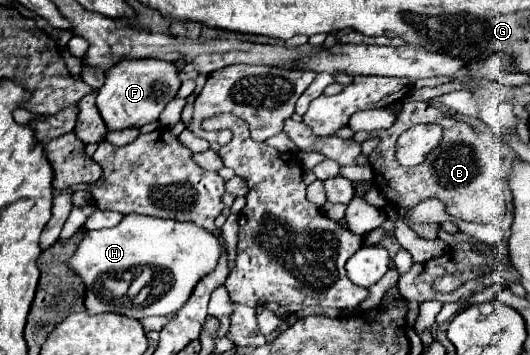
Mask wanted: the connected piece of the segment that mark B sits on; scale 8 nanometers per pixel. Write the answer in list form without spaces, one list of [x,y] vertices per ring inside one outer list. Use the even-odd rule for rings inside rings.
[[[406,100],[404,108],[398,112],[396,126],[392,126],[390,130],[374,132],[372,136],[368,132],[358,132],[354,136],[354,140],[358,140],[360,144],[370,138],[380,140],[380,144],[376,146],[373,154],[368,157],[376,188],[380,188],[386,194],[388,202],[392,206],[396,206],[398,210],[402,210],[402,208],[410,210],[426,198],[438,198],[446,204],[446,212],[450,216],[460,218],[464,222],[492,222],[506,212],[504,188],[500,190],[500,184],[492,184],[490,176],[482,176],[486,170],[486,168],[482,168],[482,154],[484,154],[486,146],[480,140],[478,132],[472,126],[468,126],[466,122],[458,122],[458,120],[442,114],[434,104]],[[421,122],[440,124],[444,130],[442,142],[436,150],[432,150],[426,156],[426,160],[422,164],[412,166],[412,168],[402,168],[394,160],[397,139],[404,131],[414,125],[421,124]]]

